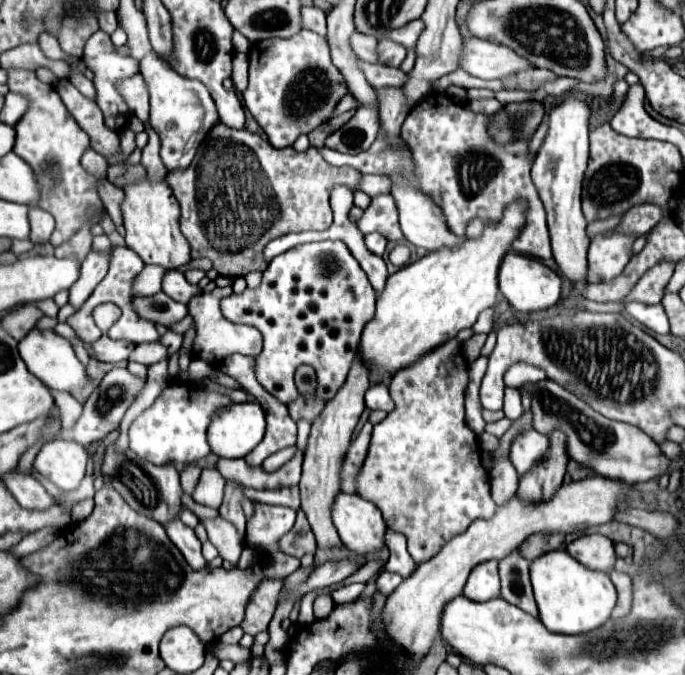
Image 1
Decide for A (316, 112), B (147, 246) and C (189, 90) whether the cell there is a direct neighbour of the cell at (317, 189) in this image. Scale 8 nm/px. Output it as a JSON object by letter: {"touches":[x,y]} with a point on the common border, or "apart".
{"A":{"touches":[272,144]},"B":{"touches":[179,217]},"C":{"touches":[196,150]}}

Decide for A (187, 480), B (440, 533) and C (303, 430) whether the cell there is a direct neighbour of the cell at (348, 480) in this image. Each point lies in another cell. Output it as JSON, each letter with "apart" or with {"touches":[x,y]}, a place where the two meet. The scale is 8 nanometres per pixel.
{"A":"apart","B":{"touches":[364,459]},"C":"apart"}

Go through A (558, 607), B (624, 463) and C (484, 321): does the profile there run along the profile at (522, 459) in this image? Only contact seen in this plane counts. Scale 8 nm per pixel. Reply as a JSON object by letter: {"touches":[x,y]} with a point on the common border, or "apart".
{"A":"apart","B":{"touches":[539,431]},"C":"apart"}

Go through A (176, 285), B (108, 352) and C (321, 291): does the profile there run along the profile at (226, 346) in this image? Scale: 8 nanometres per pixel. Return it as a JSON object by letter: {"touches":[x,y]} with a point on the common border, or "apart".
{"A":{"touches":[193,297]},"B":"apart","C":{"touches":[241,323]}}

